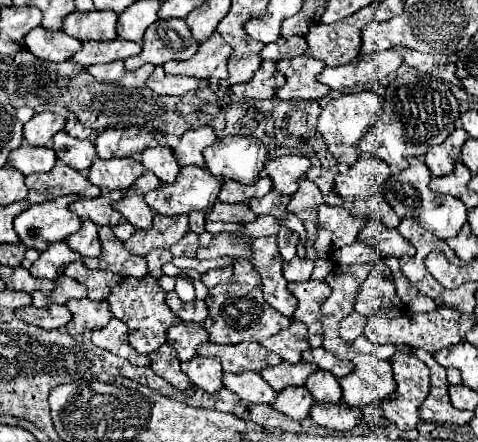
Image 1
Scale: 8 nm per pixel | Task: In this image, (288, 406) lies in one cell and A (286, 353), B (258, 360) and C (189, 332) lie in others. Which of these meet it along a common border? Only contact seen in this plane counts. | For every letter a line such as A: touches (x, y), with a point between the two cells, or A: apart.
A: apart
B: apart
C: apart

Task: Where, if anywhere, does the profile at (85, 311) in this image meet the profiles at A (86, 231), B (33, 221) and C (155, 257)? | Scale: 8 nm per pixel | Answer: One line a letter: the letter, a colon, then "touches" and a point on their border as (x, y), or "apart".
A: apart
B: apart
C: apart

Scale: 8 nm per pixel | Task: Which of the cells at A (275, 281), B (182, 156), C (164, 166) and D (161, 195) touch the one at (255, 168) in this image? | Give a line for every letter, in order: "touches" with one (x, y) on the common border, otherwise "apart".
A: apart
B: touches (206, 149)
C: apart
D: touches (213, 173)

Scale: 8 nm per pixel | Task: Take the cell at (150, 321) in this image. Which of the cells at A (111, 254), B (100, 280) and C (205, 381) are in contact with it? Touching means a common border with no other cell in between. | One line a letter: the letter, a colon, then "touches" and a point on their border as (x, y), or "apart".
A: touches (136, 277)
B: touches (114, 288)
C: apart

